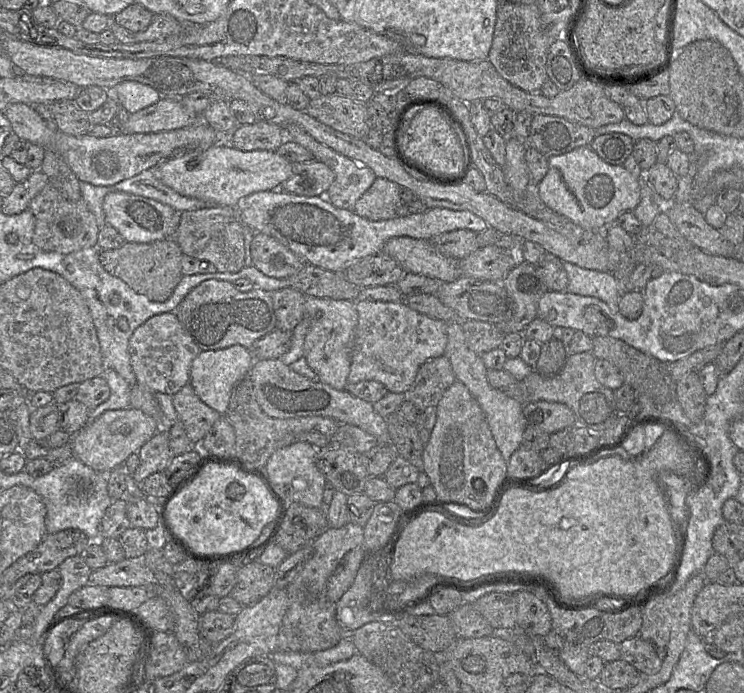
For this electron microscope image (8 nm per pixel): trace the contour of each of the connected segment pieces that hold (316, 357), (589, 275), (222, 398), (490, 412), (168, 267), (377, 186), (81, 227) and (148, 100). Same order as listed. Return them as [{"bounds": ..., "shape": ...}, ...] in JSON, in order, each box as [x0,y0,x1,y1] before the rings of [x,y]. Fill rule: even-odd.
[{"bounds":[303,296,358,390],"shape":[[[307,296],[305,315],[310,320],[310,327],[305,337],[303,357],[305,357],[309,367],[318,375],[321,382],[336,390],[345,390],[358,324],[355,301]]]},{"bounds":[563,261,622,312],"shape":[[[563,261],[563,266],[568,276],[567,292],[598,298],[605,302],[614,312],[620,312],[618,303],[622,295],[622,285],[617,281],[613,273],[582,268],[568,261]]]},{"bounds":[190,345,255,415],"shape":[[[240,345],[214,351],[201,351],[192,362],[190,384],[207,406],[225,415],[233,389],[248,376],[255,360],[252,351]]]},{"bounds":[444,322,527,462],"shape":[[[447,322],[447,337],[448,340],[444,355],[451,363],[456,380],[462,382],[468,388],[472,396],[480,405],[486,416],[496,445],[504,460],[508,462],[511,455],[521,447],[523,433],[527,427],[527,422],[522,412],[523,404],[493,388],[488,383],[488,369],[484,365],[481,355],[478,355],[469,349],[461,322]]]},{"bounds":[99,238,182,302],"shape":[[[167,238],[151,243],[126,242],[118,249],[101,250],[99,260],[108,273],[124,281],[137,294],[154,302],[164,302],[181,280],[182,255],[174,238]]]},{"bounds":[353,177,401,221],"shape":[[[376,177],[373,184],[354,205],[353,212],[371,221],[388,220],[396,216],[396,206],[401,203],[399,185]]]},{"bounds":[28,184,99,254],"shape":[[[47,184],[31,200],[28,210],[35,218],[32,241],[42,251],[69,254],[97,246],[99,228],[83,198],[77,201],[68,200],[53,185]]]},{"bounds":[112,81,161,114],"shape":[[[137,81],[119,83],[113,88],[112,96],[129,114],[151,106],[161,99],[161,95],[154,88]]]}]

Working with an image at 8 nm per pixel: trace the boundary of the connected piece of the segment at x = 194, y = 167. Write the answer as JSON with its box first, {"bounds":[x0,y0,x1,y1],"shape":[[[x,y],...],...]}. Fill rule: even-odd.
{"bounds":[153,142,292,209],"shape":[[[220,142],[202,151],[195,152],[199,153],[188,153],[168,158],[153,170],[163,184],[179,194],[198,198],[214,205],[230,206],[238,209],[245,197],[260,191],[278,190],[282,183],[292,174],[292,163],[277,154],[276,151],[241,151],[230,144]]]}

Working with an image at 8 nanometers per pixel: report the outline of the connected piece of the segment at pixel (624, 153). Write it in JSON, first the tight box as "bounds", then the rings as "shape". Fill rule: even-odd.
{"bounds":[589,132,634,165],"shape":[[[610,132],[597,135],[589,146],[604,161],[623,165],[632,154],[634,142],[634,139],[624,133]]]}

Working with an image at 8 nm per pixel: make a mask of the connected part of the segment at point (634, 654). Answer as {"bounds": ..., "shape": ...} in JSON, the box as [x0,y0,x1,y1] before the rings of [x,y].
{"bounds":[619,636,661,674],"shape":[[[640,636],[628,638],[619,644],[621,659],[634,666],[639,673],[654,674],[661,667],[653,644]]]}

